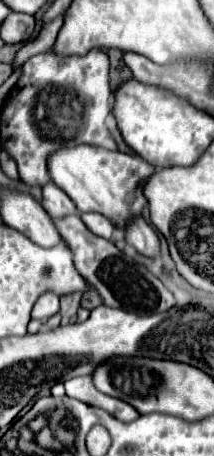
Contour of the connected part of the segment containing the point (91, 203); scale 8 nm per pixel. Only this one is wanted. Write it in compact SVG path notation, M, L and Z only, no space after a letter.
M87 144L51 152L47 158L47 170L51 180L77 204L79 212L103 212L111 216L117 226L123 224L123 216L137 216L147 206L143 184L155 174L155 168L141 156L111 152Z

